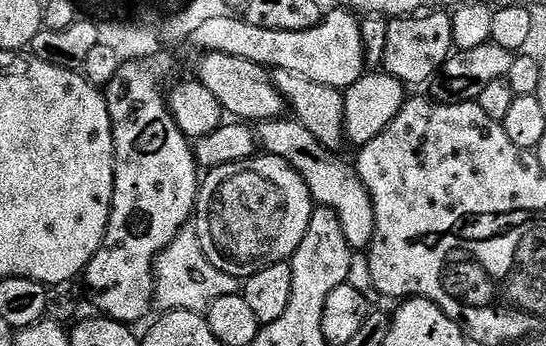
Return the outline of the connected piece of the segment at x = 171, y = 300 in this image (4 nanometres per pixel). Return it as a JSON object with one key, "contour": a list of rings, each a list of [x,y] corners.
{"contour":[[[186,230],[167,246],[157,258],[155,269],[157,278],[157,290],[155,300],[158,305],[162,304],[162,309],[178,312],[187,310],[188,312],[204,313],[211,306],[211,302],[216,302],[218,298],[224,296],[236,296],[242,291],[243,284],[240,279],[231,274],[223,274],[223,270],[215,270],[203,254],[203,246],[199,242],[196,231]]]}

